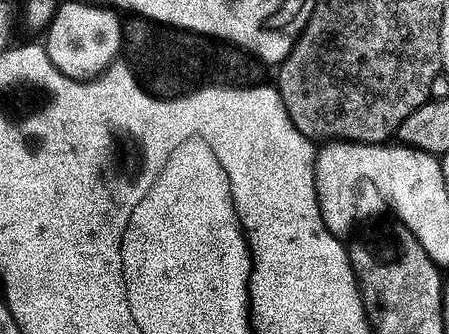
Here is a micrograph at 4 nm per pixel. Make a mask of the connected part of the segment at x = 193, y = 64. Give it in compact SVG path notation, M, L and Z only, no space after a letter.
M132 17L129 20L124 23L123 50L127 62L145 89L158 99L182 99L208 87L243 89L261 82L261 64L231 45L213 41L207 35L197 35L194 31L155 23L153 19Z

